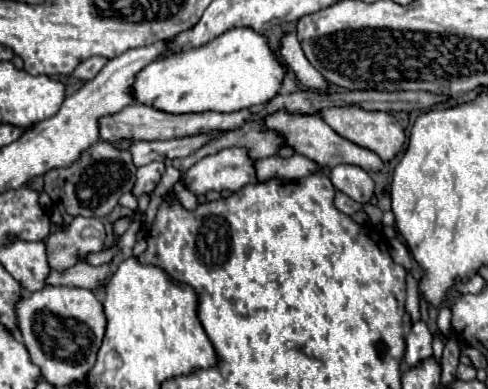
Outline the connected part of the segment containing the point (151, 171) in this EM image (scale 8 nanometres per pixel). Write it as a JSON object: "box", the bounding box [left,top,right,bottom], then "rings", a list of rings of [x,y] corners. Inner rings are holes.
{"box":[132,162,164,198],"rings":[[[150,162],[142,168],[138,168],[138,174],[136,174],[136,184],[132,188],[132,194],[138,198],[142,194],[152,194],[154,188],[158,186],[160,182],[160,176],[164,174],[164,164],[162,162]]]}

